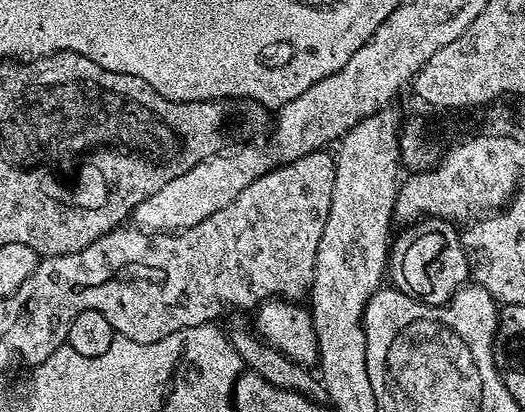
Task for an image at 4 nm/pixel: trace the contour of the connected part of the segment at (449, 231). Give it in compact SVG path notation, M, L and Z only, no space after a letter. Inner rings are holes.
M436 217L426 218L424 221L418 221L412 225L406 226L405 240L394 238L391 243L391 254L387 264L387 275L391 280L392 286L410 295L412 299L419 300L420 303L426 303L432 307L443 307L453 294L460 291L462 287L470 282L471 276L467 257L463 253L461 236L458 228L448 219L438 219ZM433 239L433 243L429 243ZM421 263L449 263L445 267L445 275L441 279L417 279L419 264Z

